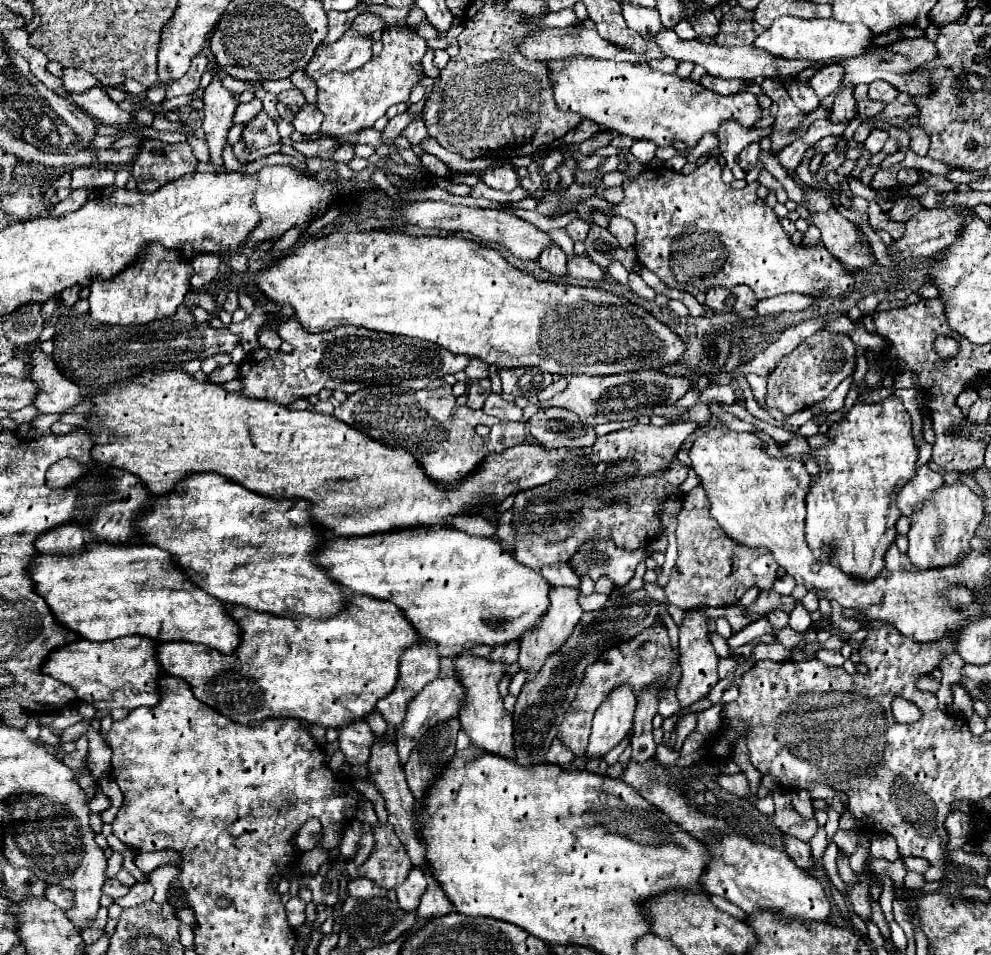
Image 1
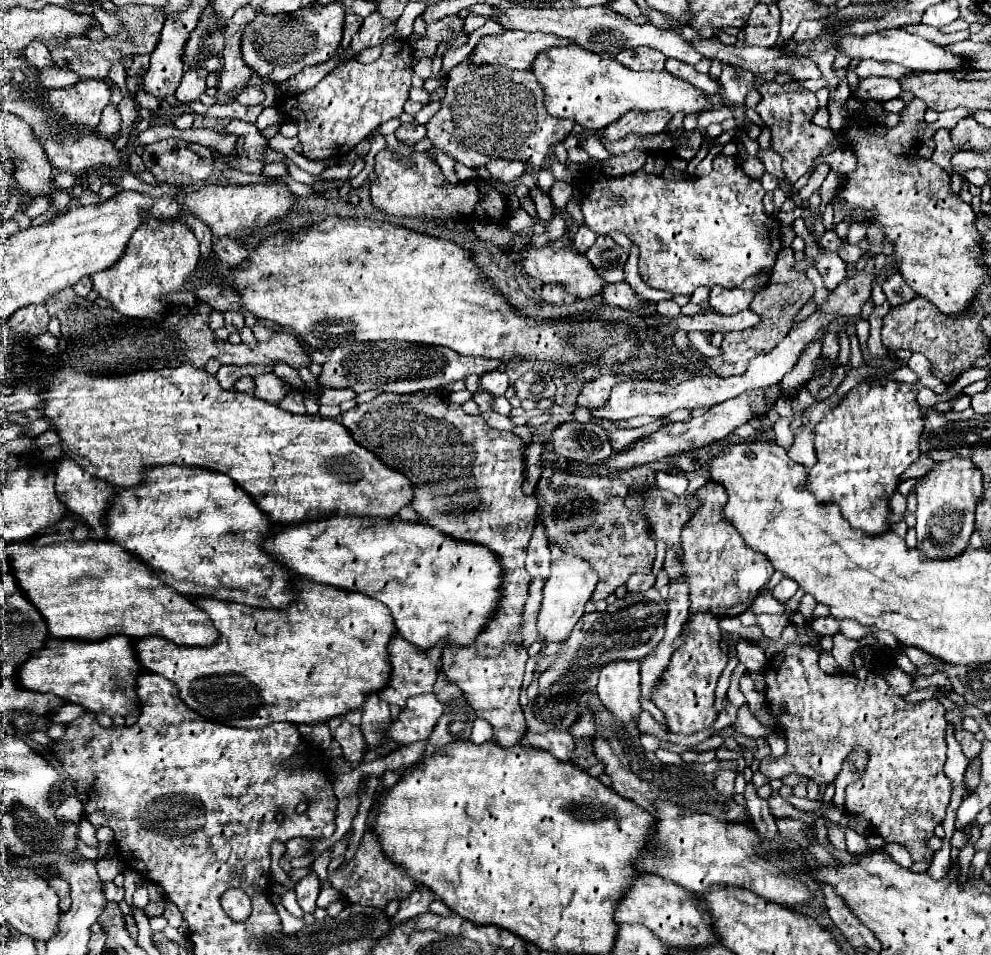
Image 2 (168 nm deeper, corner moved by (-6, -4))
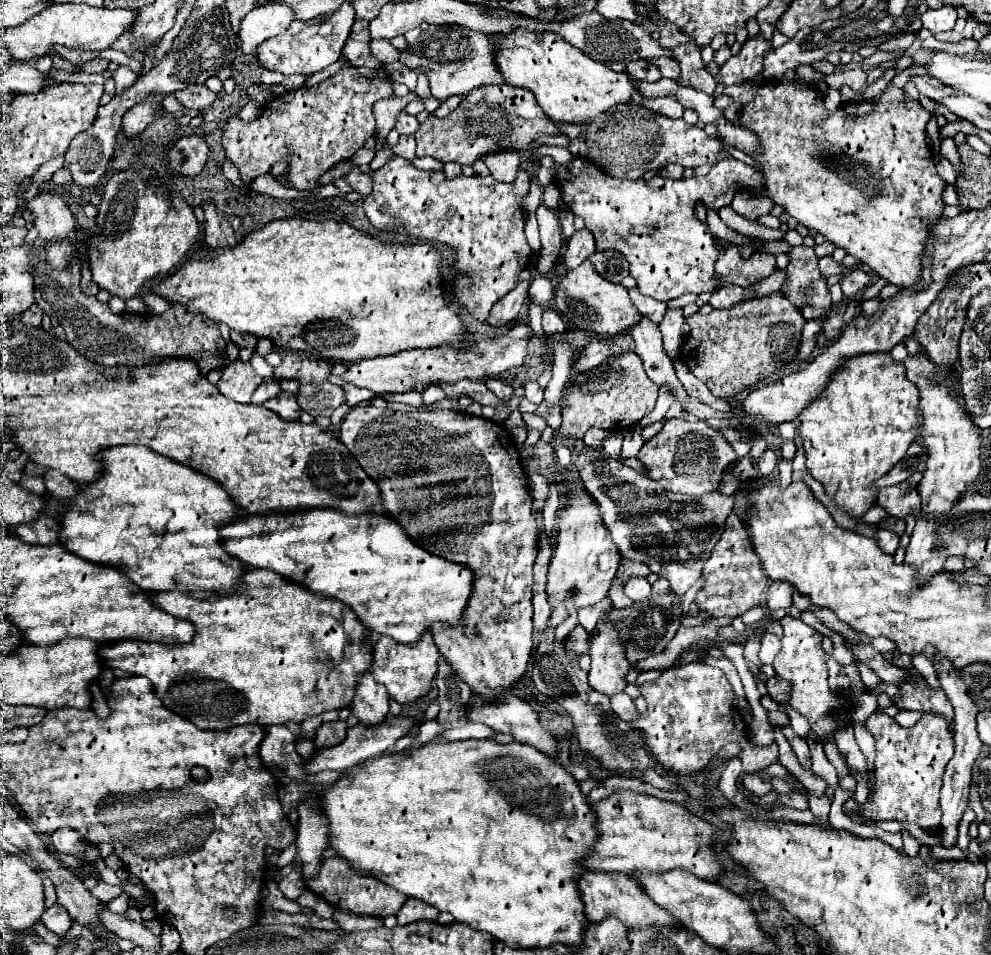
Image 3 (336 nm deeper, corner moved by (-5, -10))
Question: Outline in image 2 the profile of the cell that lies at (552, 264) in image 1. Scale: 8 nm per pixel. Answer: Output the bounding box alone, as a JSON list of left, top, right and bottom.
[541,282,575,304]

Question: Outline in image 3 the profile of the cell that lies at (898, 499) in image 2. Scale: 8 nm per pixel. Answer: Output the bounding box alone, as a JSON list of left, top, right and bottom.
[864,506,886,524]

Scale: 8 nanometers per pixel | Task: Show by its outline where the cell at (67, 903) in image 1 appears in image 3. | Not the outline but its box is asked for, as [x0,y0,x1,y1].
[42,904,72,938]

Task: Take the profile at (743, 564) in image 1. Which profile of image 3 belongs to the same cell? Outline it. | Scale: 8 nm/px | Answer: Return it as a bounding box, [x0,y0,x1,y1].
[696,514,768,616]

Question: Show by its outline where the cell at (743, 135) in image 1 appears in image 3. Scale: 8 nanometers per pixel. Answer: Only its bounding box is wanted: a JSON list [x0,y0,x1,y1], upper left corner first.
[714,34,772,86]

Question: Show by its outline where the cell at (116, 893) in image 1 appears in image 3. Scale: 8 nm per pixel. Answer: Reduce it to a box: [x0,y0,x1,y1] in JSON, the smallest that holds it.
[90,880,122,902]

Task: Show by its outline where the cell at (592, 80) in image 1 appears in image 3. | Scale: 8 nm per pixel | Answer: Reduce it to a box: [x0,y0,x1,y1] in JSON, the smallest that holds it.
[490,28,636,124]

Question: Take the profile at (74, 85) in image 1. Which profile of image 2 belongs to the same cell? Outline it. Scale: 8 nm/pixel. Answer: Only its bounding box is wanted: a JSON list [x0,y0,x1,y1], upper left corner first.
[39,66,79,90]

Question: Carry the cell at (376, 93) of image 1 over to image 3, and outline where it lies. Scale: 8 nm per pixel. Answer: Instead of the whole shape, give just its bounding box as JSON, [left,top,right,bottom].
[222,66,392,190]

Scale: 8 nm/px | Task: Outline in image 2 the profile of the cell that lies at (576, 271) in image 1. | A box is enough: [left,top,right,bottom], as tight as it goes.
[603,282,655,316]

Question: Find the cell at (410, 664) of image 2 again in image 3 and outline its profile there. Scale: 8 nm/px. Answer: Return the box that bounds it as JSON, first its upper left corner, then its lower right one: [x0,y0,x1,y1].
[370,630,440,704]

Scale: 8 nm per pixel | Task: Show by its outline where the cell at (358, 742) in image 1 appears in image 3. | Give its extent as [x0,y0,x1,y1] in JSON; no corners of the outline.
[314,720,346,746]

